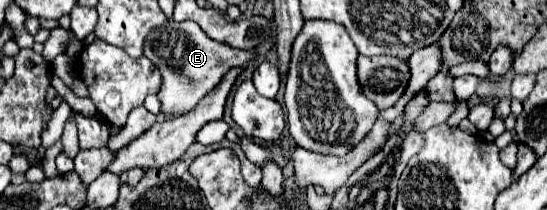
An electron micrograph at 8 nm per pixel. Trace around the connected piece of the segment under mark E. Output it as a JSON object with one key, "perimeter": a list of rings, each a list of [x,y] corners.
{"perimeter":[[[182,21],[182,23],[166,23],[158,29],[154,29],[146,43],[144,43],[144,55],[152,59],[152,63],[162,73],[162,93],[158,93],[162,115],[176,117],[190,113],[200,99],[204,99],[214,87],[220,85],[222,77],[232,69],[240,67],[246,61],[250,61],[256,51],[240,51],[226,43],[218,43],[210,39],[194,21]]]}

